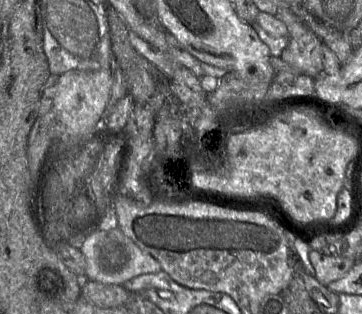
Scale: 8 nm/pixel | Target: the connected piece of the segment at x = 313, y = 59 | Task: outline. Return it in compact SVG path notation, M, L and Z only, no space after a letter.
M308 30L300 37L289 37L280 58L299 72L316 78L323 71L319 51L322 54L322 41Z

